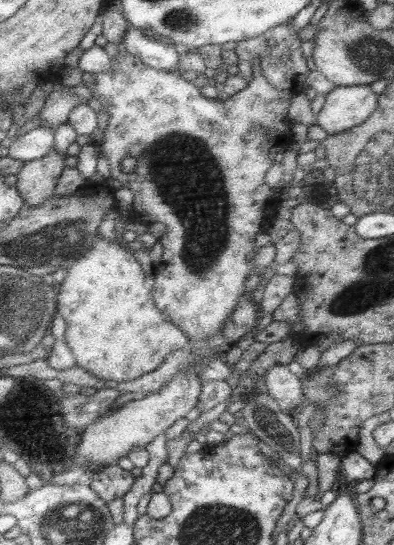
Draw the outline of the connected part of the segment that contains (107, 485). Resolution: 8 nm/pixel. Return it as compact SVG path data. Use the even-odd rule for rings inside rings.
M112 464L103 469L94 469L90 486L109 503L122 498L135 480L131 471L125 471L118 464Z

